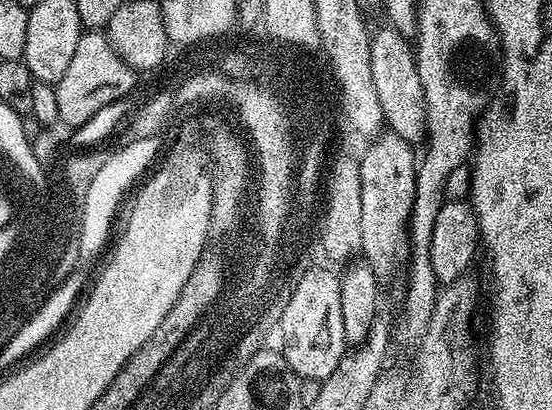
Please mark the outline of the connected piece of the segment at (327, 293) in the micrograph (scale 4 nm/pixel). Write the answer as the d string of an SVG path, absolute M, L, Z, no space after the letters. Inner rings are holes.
M311 266L306 270L278 317L278 332L284 335L282 355L304 382L326 380L338 370L338 362L342 362L350 348L346 326L342 326L340 276L320 267Z

